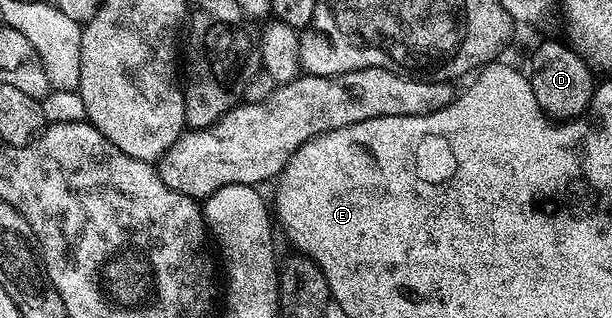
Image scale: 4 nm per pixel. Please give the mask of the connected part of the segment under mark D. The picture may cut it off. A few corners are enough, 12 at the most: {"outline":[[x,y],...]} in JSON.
{"outline":[[545,40],[527,67],[535,102],[564,122],[586,115],[595,79],[585,60]]}

